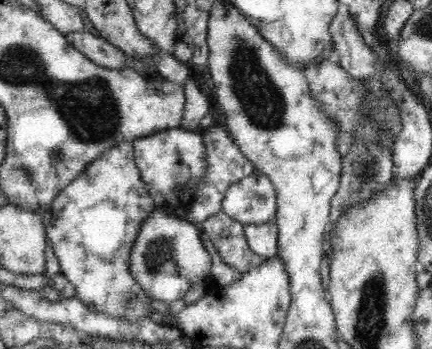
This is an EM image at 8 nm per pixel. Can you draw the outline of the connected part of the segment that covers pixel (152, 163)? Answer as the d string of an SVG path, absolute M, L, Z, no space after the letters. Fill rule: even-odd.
M182 127L170 128L135 139L132 143L134 161L154 203L172 211L188 208L207 166L207 147L201 131L190 131Z

